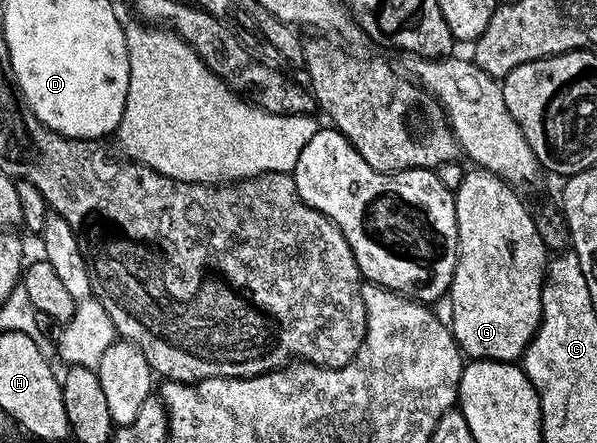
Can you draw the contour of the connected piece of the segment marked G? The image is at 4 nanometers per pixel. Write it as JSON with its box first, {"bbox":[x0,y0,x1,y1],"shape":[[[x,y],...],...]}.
{"bbox":[446,169,550,363],"shape":[[[472,169],[472,172],[460,183],[460,188],[455,188],[456,196],[456,220],[458,221],[458,253],[456,254],[456,268],[452,285],[448,289],[446,296],[447,302],[452,302],[452,319],[450,326],[452,335],[456,339],[456,345],[469,360],[474,359],[493,359],[499,363],[516,363],[523,356],[524,350],[530,345],[530,341],[540,328],[540,314],[542,313],[542,289],[544,288],[544,276],[548,270],[550,262],[550,252],[544,246],[542,237],[536,228],[536,220],[533,212],[528,212],[528,207],[515,195],[513,188],[504,180],[498,178],[494,173]]]}

